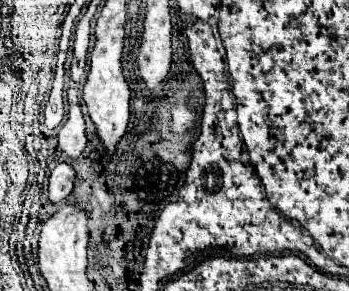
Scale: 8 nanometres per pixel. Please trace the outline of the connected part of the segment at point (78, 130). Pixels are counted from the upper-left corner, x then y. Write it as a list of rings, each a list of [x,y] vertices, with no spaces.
[[[73,72],[69,80],[67,100],[69,100],[69,114],[67,122],[59,130],[59,148],[69,158],[79,158],[85,150],[87,138],[85,138],[85,118],[81,114],[81,102],[79,102],[79,90],[85,80],[85,72]]]

